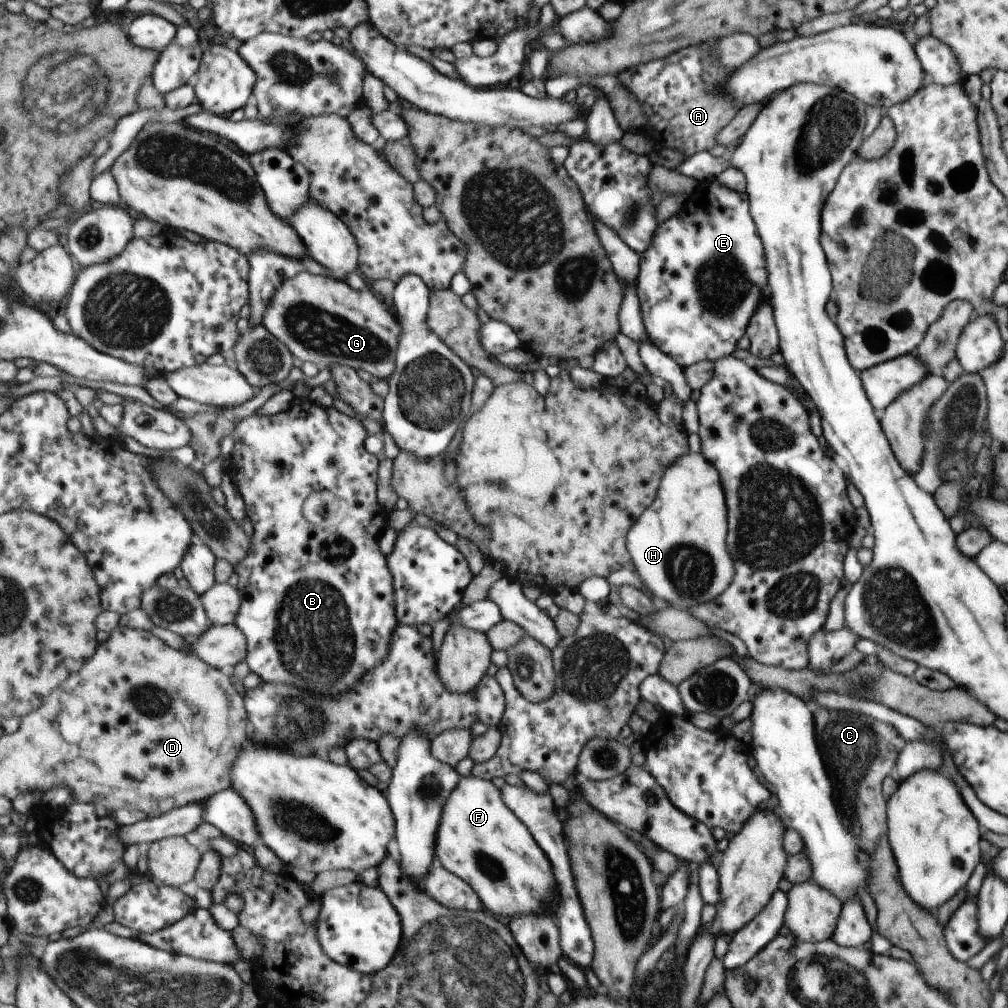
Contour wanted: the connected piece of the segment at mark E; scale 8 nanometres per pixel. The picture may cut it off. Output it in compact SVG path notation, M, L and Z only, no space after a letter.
M717 179L699 181L688 194L684 208L666 220L666 224L658 226L654 248L641 254L640 274L635 285L644 326L652 344L681 367L702 361L715 362L732 354L738 340L744 336L744 330L748 330L758 302L766 294L764 288L768 288L766 249L754 224L748 194L734 192Z

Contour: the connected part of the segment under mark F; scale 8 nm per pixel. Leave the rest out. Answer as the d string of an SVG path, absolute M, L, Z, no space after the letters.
M474 775L462 777L454 788L448 802L442 806L441 827L437 836L437 863L448 872L456 874L476 892L481 905L497 918L507 921L512 916L538 912L546 904L554 904L554 876L546 854L534 842L528 828L516 818L504 801L502 791L489 780Z

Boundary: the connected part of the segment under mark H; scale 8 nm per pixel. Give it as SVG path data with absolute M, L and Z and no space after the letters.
M702 452L680 456L666 470L657 498L626 535L632 569L652 597L690 611L729 588L737 569L726 550L727 514L718 470Z

